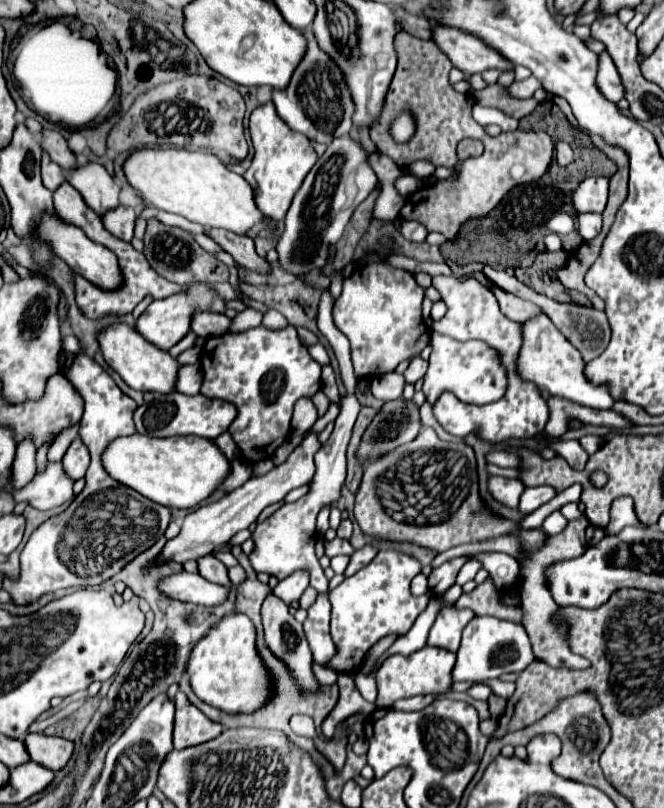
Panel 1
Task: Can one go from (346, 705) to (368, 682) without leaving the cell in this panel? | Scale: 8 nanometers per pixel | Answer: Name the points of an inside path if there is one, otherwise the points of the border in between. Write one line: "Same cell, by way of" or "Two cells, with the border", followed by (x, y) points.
Two cells, with the border (355, 675), (355, 685), (358, 687), (358, 690), (360, 691), (362, 698), (364, 698), (366, 702), (375, 705)

